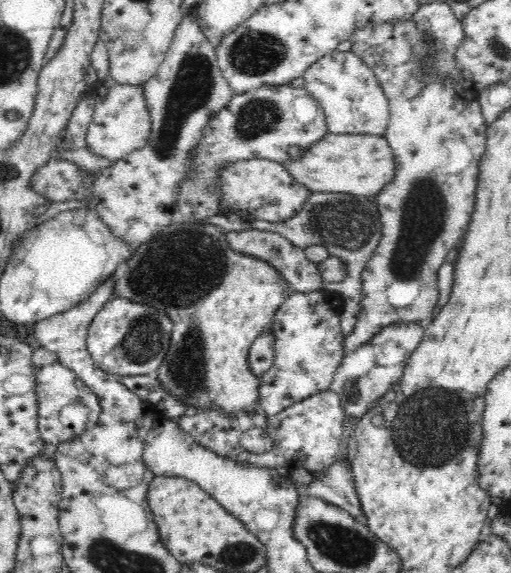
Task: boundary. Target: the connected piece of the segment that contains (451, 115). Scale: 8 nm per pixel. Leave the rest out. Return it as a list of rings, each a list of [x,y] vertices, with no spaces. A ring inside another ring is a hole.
[[[412,18],[356,28],[349,38],[351,52],[372,68],[388,97],[390,116],[385,137],[394,153],[395,173],[373,198],[382,223],[382,236],[362,274],[362,310],[352,334],[345,338],[344,355],[358,350],[386,325],[416,322],[425,330],[428,328],[438,313],[435,308],[440,298],[438,272],[448,253],[463,240],[475,207],[478,168],[485,153],[488,127],[477,93],[466,90],[462,84],[444,86],[433,74],[426,76],[426,84],[436,80],[438,86],[426,86],[414,98],[406,98],[404,92],[410,66],[414,64],[408,56],[424,56],[428,38],[432,38],[430,32],[421,32]],[[462,146],[470,150],[470,164],[461,172],[452,172],[448,166],[450,148]],[[396,282],[412,282],[420,290],[404,292],[406,306],[410,308],[386,306]]]

